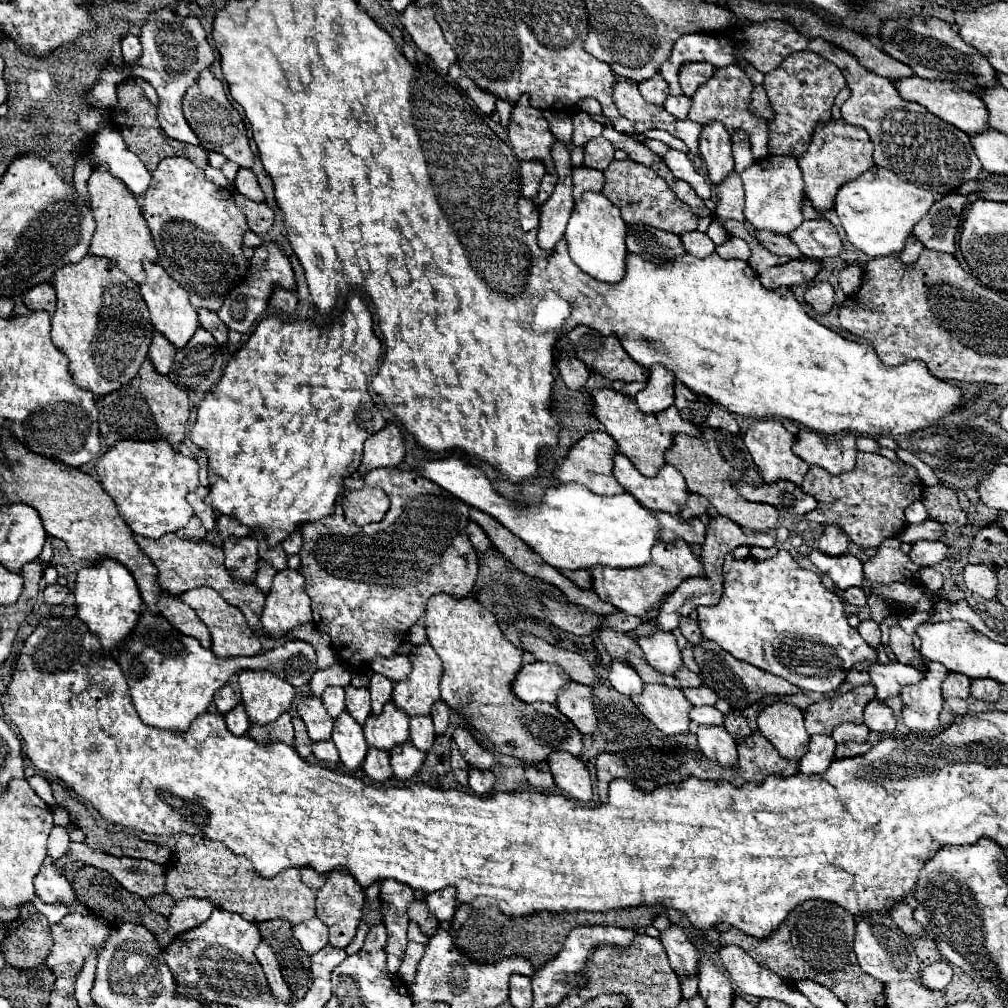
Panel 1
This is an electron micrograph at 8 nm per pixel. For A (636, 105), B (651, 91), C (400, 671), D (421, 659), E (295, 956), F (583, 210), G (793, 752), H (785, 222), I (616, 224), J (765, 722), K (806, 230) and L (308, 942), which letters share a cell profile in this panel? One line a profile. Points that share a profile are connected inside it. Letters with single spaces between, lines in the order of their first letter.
A
B
C
D
E
F I
G J
H
K
L

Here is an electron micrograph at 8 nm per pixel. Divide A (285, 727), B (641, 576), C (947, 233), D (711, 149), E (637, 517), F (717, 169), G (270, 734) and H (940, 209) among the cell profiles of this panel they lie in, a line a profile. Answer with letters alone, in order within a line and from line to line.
A G
B
C H
D F
E

